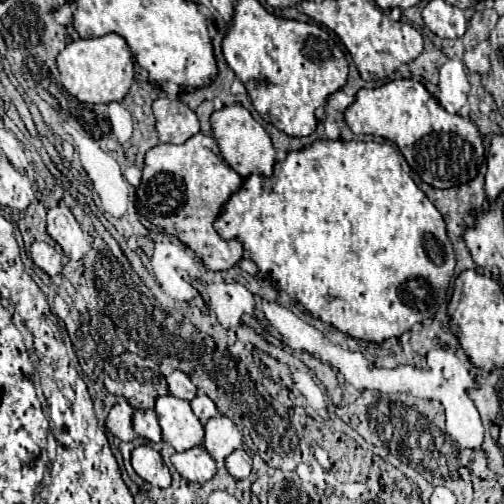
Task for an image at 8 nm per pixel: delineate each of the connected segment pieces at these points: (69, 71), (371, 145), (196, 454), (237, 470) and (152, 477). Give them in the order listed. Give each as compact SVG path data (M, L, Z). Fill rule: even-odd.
M107 34L91 40L77 40L67 44L57 56L57 68L61 72L61 84L65 90L85 104L109 104L121 102L135 80L133 56L123 36Z
M317 140L311 148L305 148L299 152L289 152L283 162L275 164L271 178L263 178L257 174L249 176L243 182L243 186L225 204L223 214L215 222L215 230L225 240L241 242L245 252L249 254L249 258L257 264L259 272L263 276L267 276L271 282L275 282L277 286L281 284L281 290L287 292L291 296L291 300L301 302L311 316L335 326L343 334L357 338L357 340L383 344L389 338L399 338L403 332L411 330L415 324L435 316L437 308L445 302L445 296L449 290L449 280L451 280L453 268L455 268L455 252L453 252L453 244L447 238L445 222L443 222L441 214L437 212L437 208L429 202L429 198L409 178L409 174L403 172L401 160L405 159L399 150L385 142L377 144L377 142L355 142L355 140L351 140L351 142Z
M195 446L187 452L175 452L171 456L171 462L177 468L177 472L189 482L203 484L211 480L217 472L215 460L205 452L203 446Z
M235 450L231 456L225 458L225 466L229 470L229 474L235 478L235 480L243 480L251 474L251 458L245 450Z
M137 446L131 452L131 464L135 468L135 472L149 482L151 486L159 486L159 488L167 488L171 484L171 474L169 468L165 466L161 454L153 448L153 446Z

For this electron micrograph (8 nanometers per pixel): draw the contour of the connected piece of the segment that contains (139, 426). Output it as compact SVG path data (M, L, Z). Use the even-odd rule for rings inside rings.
M135 410L133 416L135 432L151 442L161 442L161 426L157 422L155 410Z

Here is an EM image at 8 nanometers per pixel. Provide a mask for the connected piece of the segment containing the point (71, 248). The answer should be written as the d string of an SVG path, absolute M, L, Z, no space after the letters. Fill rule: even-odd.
M67 206L49 208L47 232L71 260L81 260L89 250L89 242L85 240L79 222L75 220Z

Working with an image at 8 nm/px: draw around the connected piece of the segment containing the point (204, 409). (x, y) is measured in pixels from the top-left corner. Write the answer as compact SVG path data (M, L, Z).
M197 394L191 400L191 408L193 408L195 416L201 420L201 424L205 424L209 418L213 418L217 414L217 406L211 402L211 398L207 394Z

